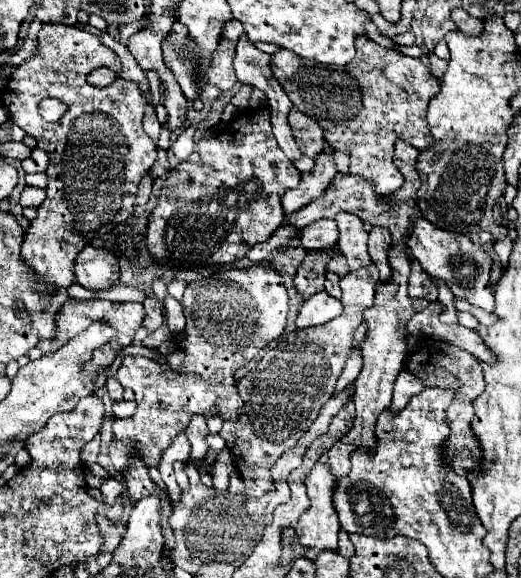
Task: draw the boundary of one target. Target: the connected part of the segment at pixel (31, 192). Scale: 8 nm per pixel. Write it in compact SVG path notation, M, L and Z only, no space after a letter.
M24 187L22 197L20 197L20 205L22 205L22 207L40 207L44 199L46 199L46 191L44 191L44 189Z

